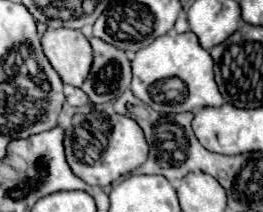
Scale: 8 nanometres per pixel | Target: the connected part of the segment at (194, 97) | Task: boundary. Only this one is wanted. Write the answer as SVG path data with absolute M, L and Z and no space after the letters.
M169 32L155 38L149 46L135 52L131 66L131 92L157 112L179 114L223 104L223 96L213 78L213 58L205 48L201 48L193 32Z

